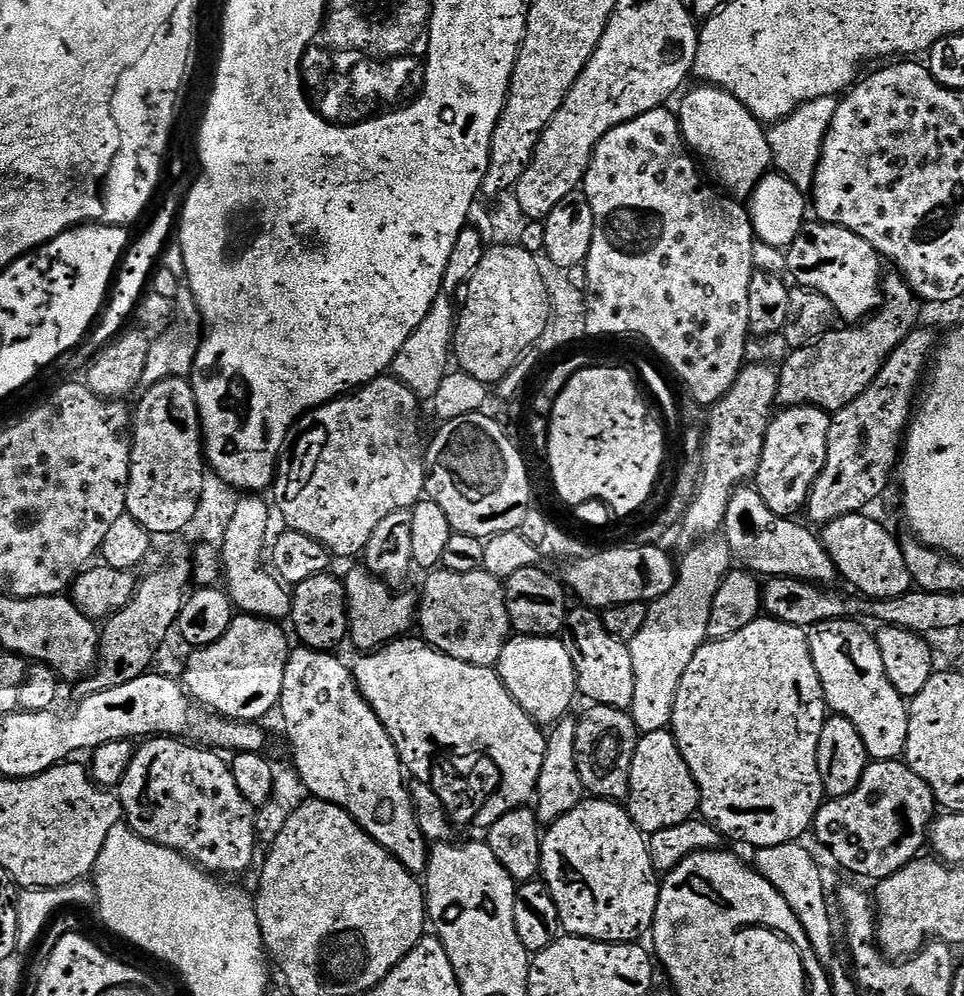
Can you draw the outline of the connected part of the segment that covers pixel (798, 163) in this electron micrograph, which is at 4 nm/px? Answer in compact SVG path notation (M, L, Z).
M835 96L818 98L814 102L803 104L798 110L791 112L786 119L775 121L767 129L768 145L772 151L775 171L781 176L790 178L790 182L794 182L794 186L798 186L806 194L811 193L824 139L834 122L837 103Z

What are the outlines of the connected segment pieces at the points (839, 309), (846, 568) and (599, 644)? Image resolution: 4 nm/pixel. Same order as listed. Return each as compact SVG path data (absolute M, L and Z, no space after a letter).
M808 222L798 234L798 238L787 248L786 255L788 257L787 275L789 277L792 275L799 287L809 288L818 294L826 294L826 298L834 302L837 317L845 325L855 326L869 319L880 307L882 303L882 271L880 272L882 257L874 250L874 246L870 246L870 242L866 242L866 238L858 238L858 234L842 226Z
M864 512L839 516L823 525L822 539L836 571L853 584L857 593L873 600L898 598L913 591L912 575L900 549L900 540L892 537L876 520Z
M576 606L569 611L568 623L566 625L567 635L572 635L572 640L570 639L570 651L572 653L572 661L576 667L576 686L581 697L585 696L588 702L592 704L601 704L602 706L610 706L611 708L622 708L625 710L631 709L632 703L634 702L635 694L635 672L634 672L634 662L631 661L631 650L629 645L618 639L614 634L610 634L610 630L606 630L604 625L604 617L601 615L597 609L589 608L587 606Z

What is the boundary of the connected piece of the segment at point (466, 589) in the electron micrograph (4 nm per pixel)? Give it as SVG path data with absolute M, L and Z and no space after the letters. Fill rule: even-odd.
M432 570L427 573L427 576L428 581L424 584L424 598L421 597L418 606L418 628L424 631L421 632L423 639L438 651L445 652L450 658L458 658L462 662L470 662L483 668L499 665L500 655L507 646L512 632L502 580L485 570L470 574Z

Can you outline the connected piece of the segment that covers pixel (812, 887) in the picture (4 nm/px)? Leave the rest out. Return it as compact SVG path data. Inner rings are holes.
M792 841L780 846L757 849L752 858L753 867L758 871L784 898L794 910L799 924L806 930L811 948L819 960L819 964L830 976L834 973L834 965L838 963L838 956L834 950L834 924L830 918L828 891L823 885L820 868L816 865L807 845Z

